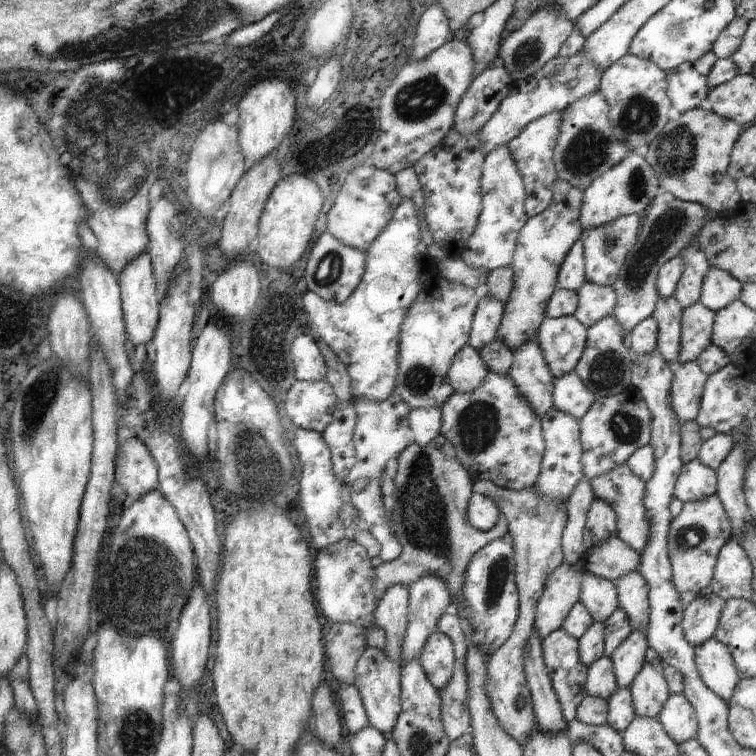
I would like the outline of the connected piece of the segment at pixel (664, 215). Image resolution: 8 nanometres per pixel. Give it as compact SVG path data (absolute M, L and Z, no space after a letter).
M670 192L659 193L650 202L648 212L641 221L638 240L628 252L613 284L617 296L613 317L622 326L622 334L626 341L636 324L652 317L659 298L656 286L658 270L668 260L680 257L682 250L699 235L708 213L709 210L704 210L700 203L678 200Z

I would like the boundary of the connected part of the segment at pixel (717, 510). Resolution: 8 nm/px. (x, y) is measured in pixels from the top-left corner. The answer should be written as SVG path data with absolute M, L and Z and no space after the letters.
M716 494L684 503L680 514L671 520L668 532L668 560L672 568L672 582L678 594L698 593L709 586L718 552L730 538L733 538L732 524Z

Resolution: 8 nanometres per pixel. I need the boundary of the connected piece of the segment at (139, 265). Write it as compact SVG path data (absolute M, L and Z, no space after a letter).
M138 254L138 258L132 258L132 262L126 262L126 268L117 275L121 290L122 312L125 327L134 346L142 346L153 340L154 332L158 324L160 301L156 298L156 285L154 268L150 254Z

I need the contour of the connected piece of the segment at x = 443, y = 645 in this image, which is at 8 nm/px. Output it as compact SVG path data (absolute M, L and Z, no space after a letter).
M434 631L426 640L419 659L426 678L438 692L442 692L455 673L456 657L452 639L447 634Z

